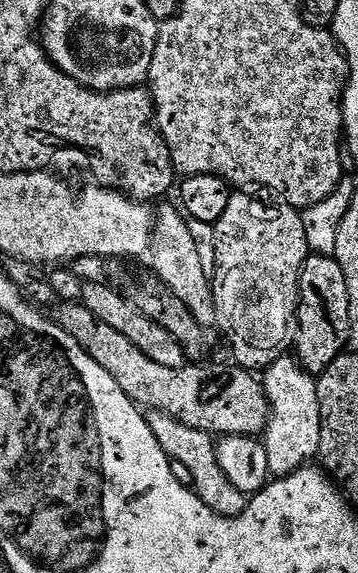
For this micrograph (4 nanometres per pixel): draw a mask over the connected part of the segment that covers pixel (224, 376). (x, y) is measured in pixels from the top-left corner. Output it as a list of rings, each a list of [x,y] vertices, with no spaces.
[[[58,301],[56,305],[51,311],[54,324],[63,328],[63,332],[67,332],[67,336],[71,336],[71,340],[75,340],[75,344],[79,344],[103,372],[108,372],[111,380],[115,380],[138,407],[146,411],[161,410],[187,424],[187,428],[199,428],[214,436],[264,435],[269,424],[269,401],[262,379],[254,371],[236,364],[186,364],[183,368],[163,368],[163,364],[155,364],[151,356],[139,352],[123,332],[115,332],[111,324],[103,324],[103,320],[81,302]]]

